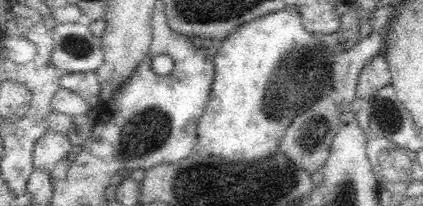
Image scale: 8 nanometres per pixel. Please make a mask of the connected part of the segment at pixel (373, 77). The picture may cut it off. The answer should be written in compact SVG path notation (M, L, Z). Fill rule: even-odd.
M383 52L377 57L373 57L367 65L363 67L357 79L356 97L360 101L370 99L376 91L390 84L391 75L389 65Z

